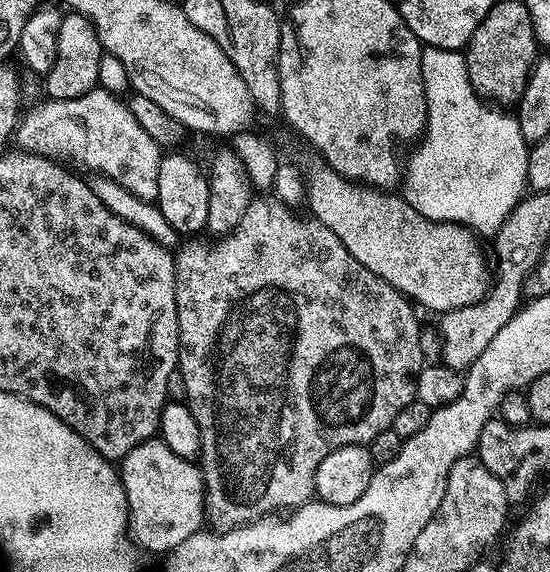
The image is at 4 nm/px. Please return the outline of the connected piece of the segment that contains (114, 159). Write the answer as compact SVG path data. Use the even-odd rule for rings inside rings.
M102 88L88 93L91 98L81 96L83 106L75 106L74 98L71 106L55 106L55 110L47 110L47 114L35 114L35 122L55 122L55 150L71 150L71 154L75 154L75 164L87 170L100 170L104 179L119 182L128 192L154 203L157 199L161 148L152 140L149 132L137 124L126 101ZM71 114L83 114L83 118L87 118L87 130L83 130L83 138L75 138L75 142L67 142L67 138L63 138L63 134L67 134L67 122L71 122Z

